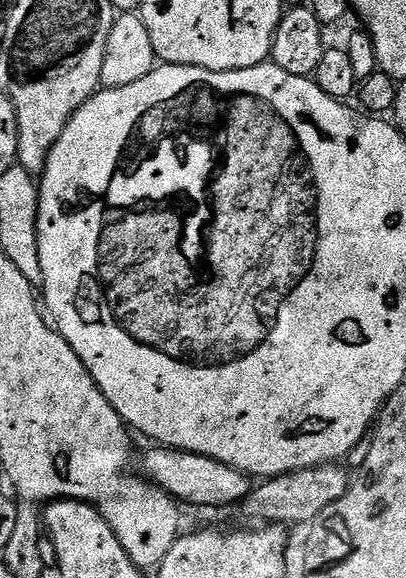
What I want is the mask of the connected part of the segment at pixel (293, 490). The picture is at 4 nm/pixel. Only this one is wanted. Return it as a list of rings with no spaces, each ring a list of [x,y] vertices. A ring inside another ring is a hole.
[[[337,463],[328,465],[316,465],[310,469],[300,469],[294,473],[285,473],[281,477],[271,477],[260,482],[255,491],[250,492],[243,502],[243,510],[249,517],[261,516],[265,523],[284,523],[286,526],[304,526],[311,523],[331,503],[343,499],[343,495],[349,489],[350,474]]]

